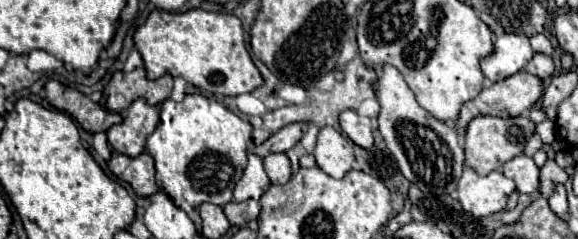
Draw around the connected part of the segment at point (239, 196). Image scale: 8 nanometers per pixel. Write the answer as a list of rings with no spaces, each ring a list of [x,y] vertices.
[[[248,154],[248,166],[244,170],[242,180],[234,188],[234,202],[244,202],[248,198],[258,200],[270,186],[270,180],[264,172],[262,158],[256,154]]]

